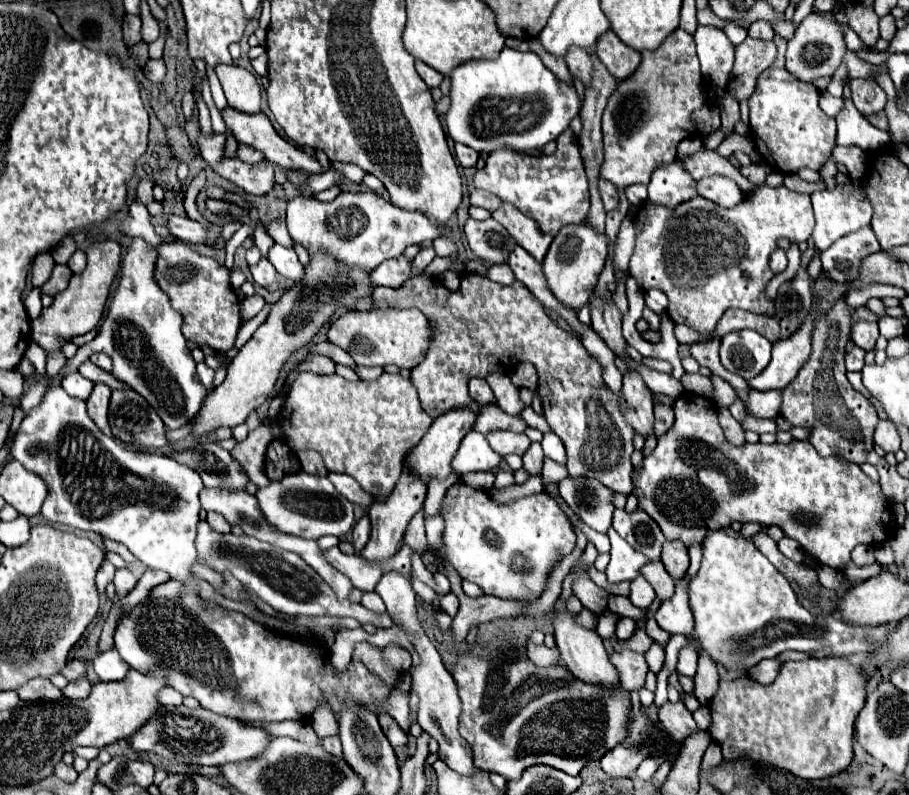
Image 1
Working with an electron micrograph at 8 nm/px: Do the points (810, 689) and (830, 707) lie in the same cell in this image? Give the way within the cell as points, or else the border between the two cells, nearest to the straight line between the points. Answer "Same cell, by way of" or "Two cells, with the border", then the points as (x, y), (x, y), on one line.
Same cell, by way of (811, 706)

